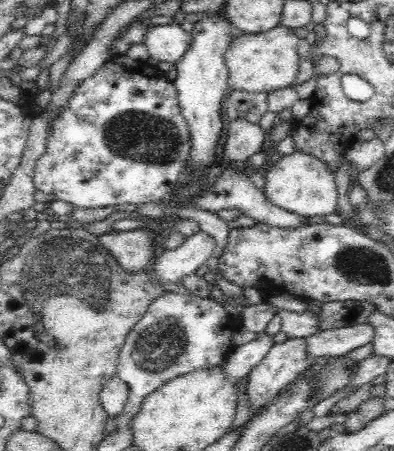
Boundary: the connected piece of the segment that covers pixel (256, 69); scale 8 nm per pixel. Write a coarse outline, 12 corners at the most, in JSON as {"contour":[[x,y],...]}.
{"contour":[[295,31],[234,38],[228,89],[267,95],[295,85]]}

